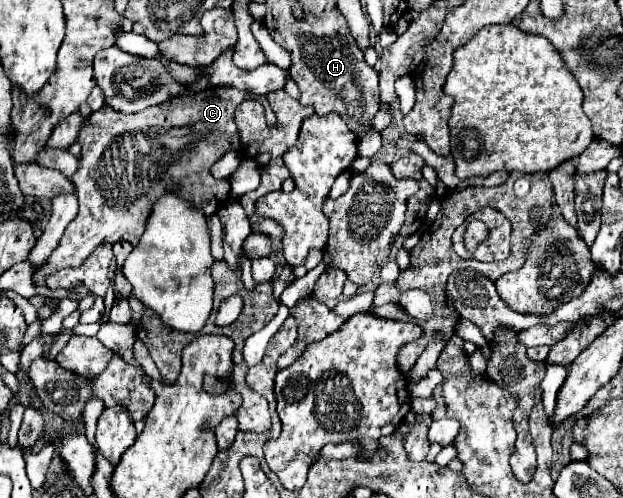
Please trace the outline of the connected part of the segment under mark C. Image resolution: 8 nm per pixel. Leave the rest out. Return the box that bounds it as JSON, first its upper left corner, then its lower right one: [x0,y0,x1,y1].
[36,88,258,284]

